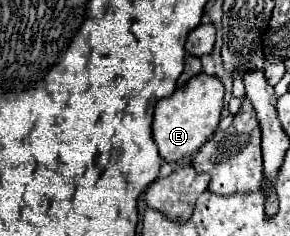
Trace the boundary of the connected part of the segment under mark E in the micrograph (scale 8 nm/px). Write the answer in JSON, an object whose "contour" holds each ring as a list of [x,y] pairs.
{"contour":[[[201,72],[187,82],[185,90],[175,90],[173,96],[163,98],[155,104],[153,138],[157,142],[163,160],[175,162],[179,158],[191,158],[207,142],[207,138],[219,126],[219,116],[223,110],[223,94],[225,88],[221,80],[217,76]]]}

